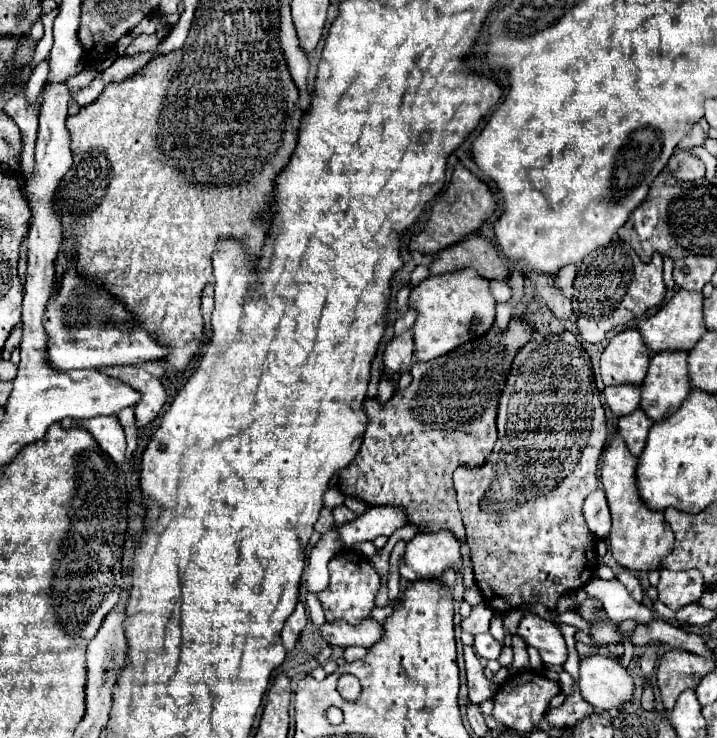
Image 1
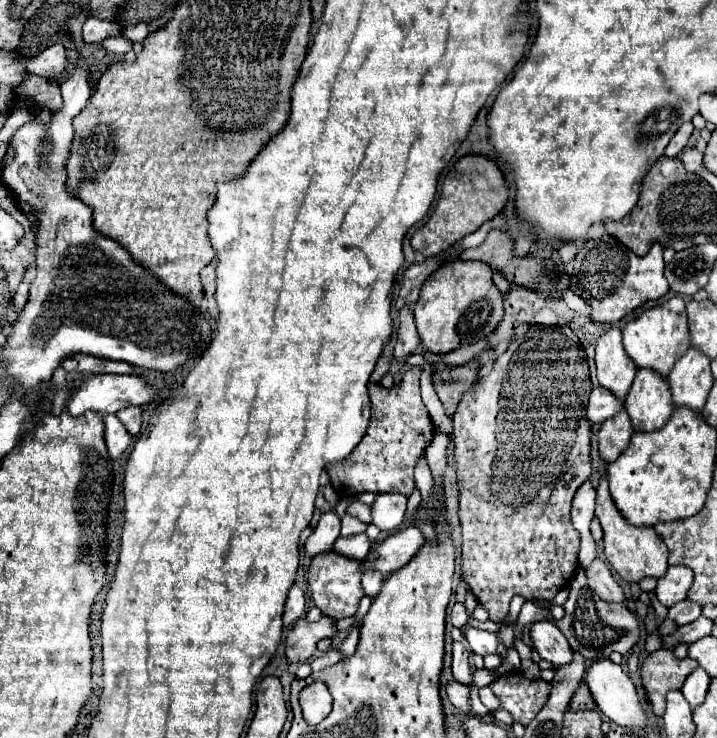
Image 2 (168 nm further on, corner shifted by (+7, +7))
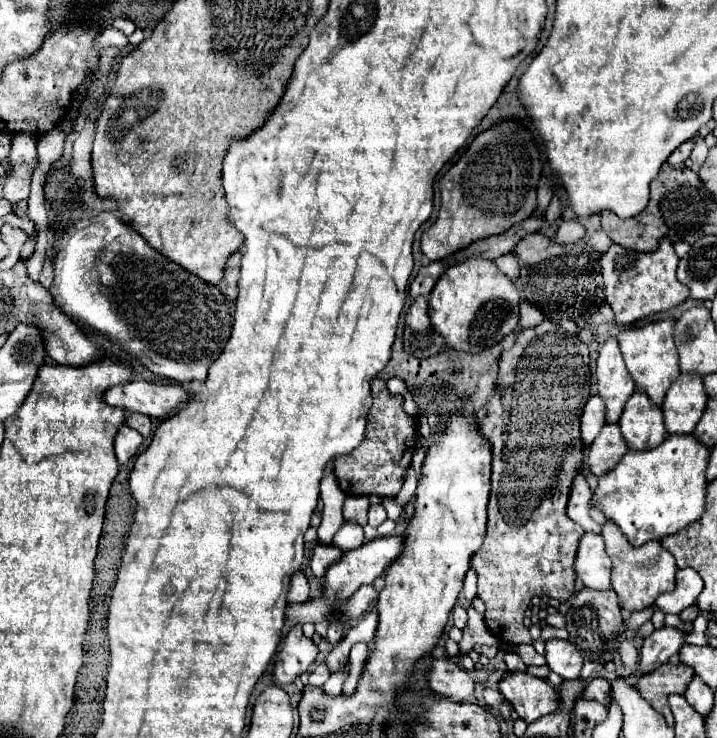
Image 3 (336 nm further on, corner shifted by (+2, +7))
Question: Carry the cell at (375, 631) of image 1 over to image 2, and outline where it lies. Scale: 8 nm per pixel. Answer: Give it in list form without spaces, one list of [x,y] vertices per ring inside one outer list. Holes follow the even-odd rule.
[[[323,615],[317,623],[309,623],[299,619],[293,627],[289,627],[285,637],[285,659],[289,663],[303,663],[309,661],[315,653],[317,643],[323,637],[335,637],[337,631],[333,627],[335,619]]]

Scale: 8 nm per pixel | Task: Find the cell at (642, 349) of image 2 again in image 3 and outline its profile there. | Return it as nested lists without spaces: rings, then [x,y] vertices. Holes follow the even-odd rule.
[[[662,319],[656,323],[648,323],[644,327],[626,329],[618,335],[620,351],[624,355],[624,361],[626,361],[630,375],[636,381],[636,387],[646,391],[656,405],[662,405],[666,391],[680,375],[678,349],[674,345],[674,323],[676,323],[676,319]]]

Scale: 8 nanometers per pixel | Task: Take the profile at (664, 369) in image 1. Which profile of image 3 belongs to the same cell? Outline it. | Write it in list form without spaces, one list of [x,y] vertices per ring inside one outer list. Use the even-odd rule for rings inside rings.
[[[636,391],[620,417],[620,429],[630,449],[654,449],[666,437],[662,407],[654,405],[644,391]]]

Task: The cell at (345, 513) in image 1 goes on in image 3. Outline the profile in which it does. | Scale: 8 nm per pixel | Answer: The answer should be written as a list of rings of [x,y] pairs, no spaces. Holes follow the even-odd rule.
[[[372,505],[370,511],[368,511],[368,525],[378,527],[380,523],[384,523],[384,519],[388,519],[386,513],[384,513],[384,507],[382,505]]]

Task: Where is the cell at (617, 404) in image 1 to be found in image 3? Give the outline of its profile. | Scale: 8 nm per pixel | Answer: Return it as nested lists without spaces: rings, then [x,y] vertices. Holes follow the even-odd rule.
[[[594,395],[588,399],[586,407],[584,407],[584,413],[582,413],[582,423],[580,423],[580,429],[582,429],[582,441],[586,445],[590,445],[596,435],[600,433],[600,429],[604,427],[606,423],[606,405],[604,405],[604,399],[600,395]]]

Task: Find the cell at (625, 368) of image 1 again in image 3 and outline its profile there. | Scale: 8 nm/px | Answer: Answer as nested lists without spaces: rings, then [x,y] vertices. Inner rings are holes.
[[[610,337],[602,345],[596,365],[598,393],[606,401],[606,421],[616,423],[624,411],[628,397],[636,391],[636,383],[626,371],[616,337]]]

